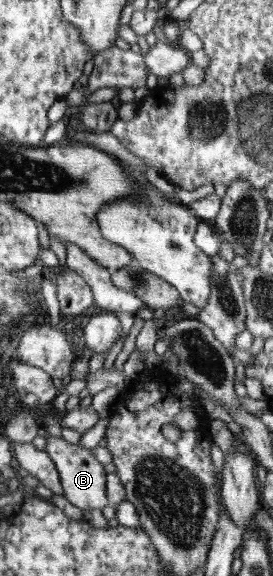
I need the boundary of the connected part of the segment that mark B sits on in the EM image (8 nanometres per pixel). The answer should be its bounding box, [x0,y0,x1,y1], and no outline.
[45,434,108,511]

